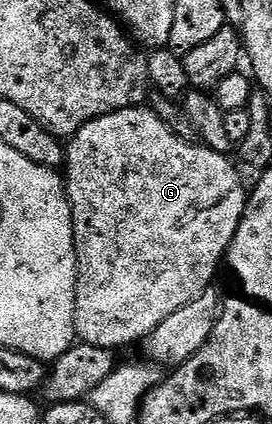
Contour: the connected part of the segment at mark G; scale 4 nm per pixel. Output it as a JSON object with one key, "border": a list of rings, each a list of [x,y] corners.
{"border":[[[146,105],[134,106],[128,110],[118,110],[104,118],[95,118],[88,126],[82,126],[72,134],[65,146],[65,185],[67,198],[71,202],[73,232],[75,233],[75,251],[77,252],[77,292],[75,293],[75,336],[79,342],[93,344],[97,348],[118,351],[119,346],[131,346],[142,343],[177,308],[185,308],[197,296],[201,296],[212,285],[215,273],[224,265],[227,249],[243,219],[249,197],[248,187],[242,178],[236,163],[226,154],[213,152],[207,146],[196,144],[186,138],[180,138]]]}

